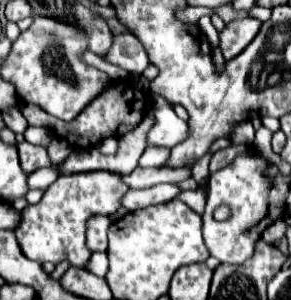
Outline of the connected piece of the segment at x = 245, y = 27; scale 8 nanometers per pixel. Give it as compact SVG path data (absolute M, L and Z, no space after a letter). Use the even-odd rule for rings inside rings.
M250 16L228 22L226 28L220 32L220 50L222 50L224 58L230 60L230 58L238 56L258 34L260 24L262 24L260 20L250 18Z

